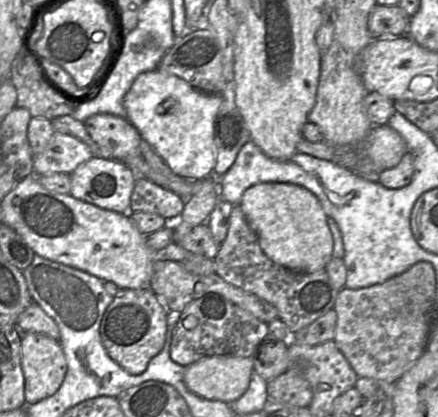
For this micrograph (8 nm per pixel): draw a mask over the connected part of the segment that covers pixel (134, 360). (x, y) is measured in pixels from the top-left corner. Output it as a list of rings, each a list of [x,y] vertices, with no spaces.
[[[125,289],[114,297],[100,322],[100,338],[109,357],[132,375],[142,374],[165,343],[167,309],[150,289]]]

